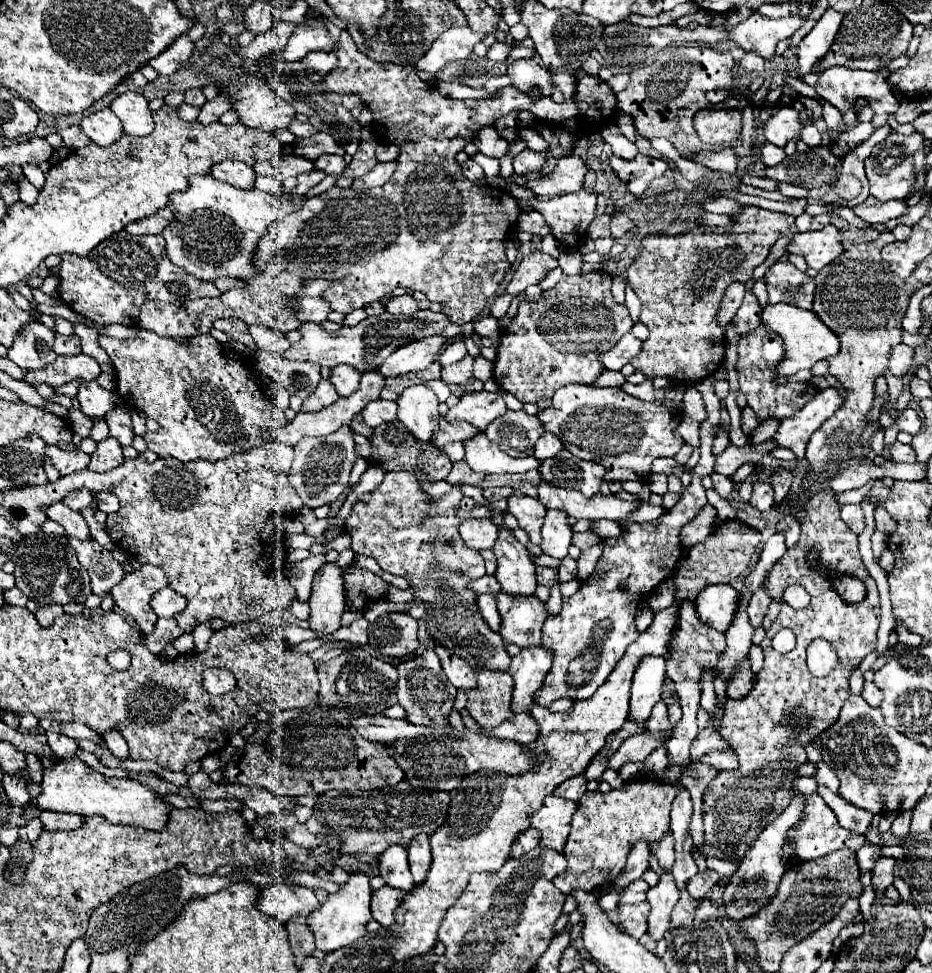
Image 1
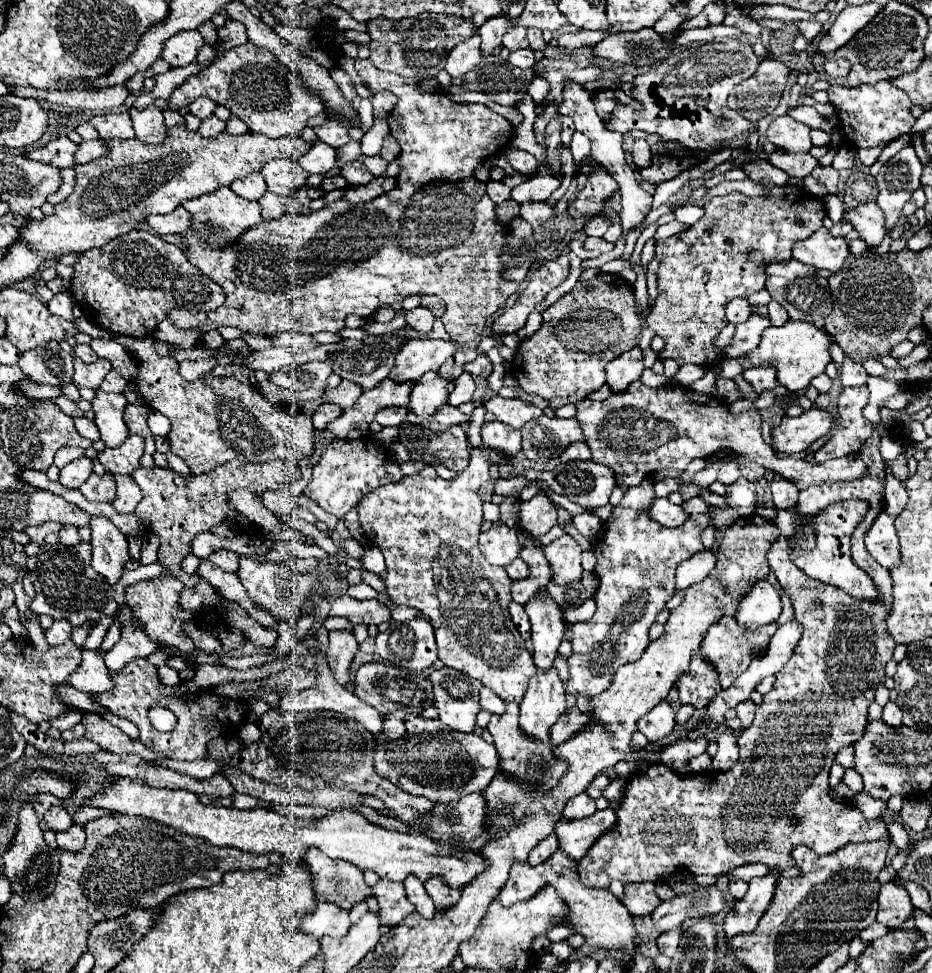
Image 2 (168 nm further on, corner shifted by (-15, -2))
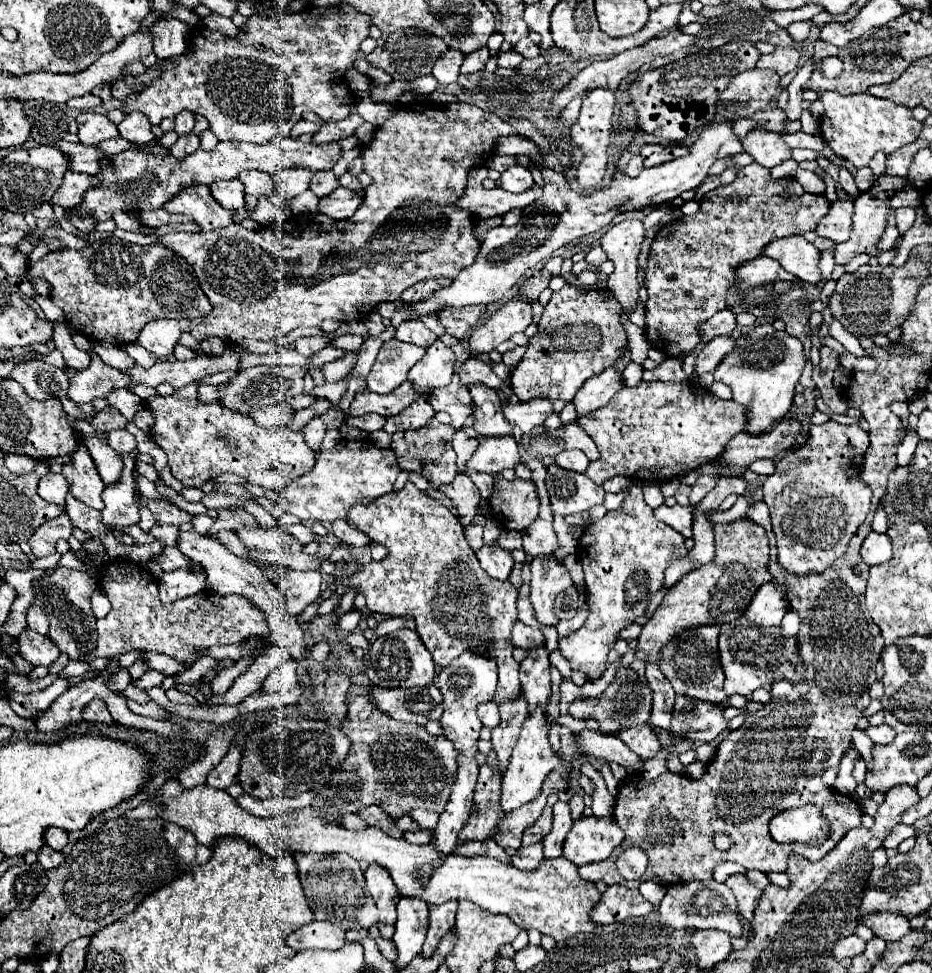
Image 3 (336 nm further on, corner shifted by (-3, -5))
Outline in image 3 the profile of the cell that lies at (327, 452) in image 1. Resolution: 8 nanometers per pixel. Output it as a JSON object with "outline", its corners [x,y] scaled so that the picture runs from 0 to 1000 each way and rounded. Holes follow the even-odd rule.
{"outline":[[[365,453],[358,461],[343,464],[339,478],[328,488],[315,492],[300,511],[305,525],[322,531],[354,538],[369,533],[373,521],[382,517],[395,517],[423,503],[427,490],[427,474],[421,461],[406,461],[391,453]]]}

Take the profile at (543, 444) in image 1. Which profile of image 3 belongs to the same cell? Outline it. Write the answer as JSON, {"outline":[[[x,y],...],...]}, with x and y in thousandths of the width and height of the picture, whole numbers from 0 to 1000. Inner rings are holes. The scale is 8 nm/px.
{"outline":[[[607,461],[603,466],[597,468],[594,476],[599,480],[605,480],[605,482],[612,482],[612,484],[620,484],[620,486],[627,486],[629,480],[631,480],[631,472],[624,464],[618,464],[618,461]]]}

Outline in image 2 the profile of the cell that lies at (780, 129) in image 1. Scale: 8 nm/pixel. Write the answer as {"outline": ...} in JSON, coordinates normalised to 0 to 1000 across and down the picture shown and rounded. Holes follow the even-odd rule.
{"outline":[[[848,119],[833,121],[826,127],[822,140],[833,152],[839,152],[841,156],[869,156],[871,152],[869,132],[850,123]]]}

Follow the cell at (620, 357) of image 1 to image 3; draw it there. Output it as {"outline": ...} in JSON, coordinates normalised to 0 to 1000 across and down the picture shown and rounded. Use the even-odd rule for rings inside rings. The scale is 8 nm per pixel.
{"outline":[[[652,377],[644,385],[631,390],[631,394],[627,394],[616,412],[620,429],[631,427],[642,418],[648,418],[667,398],[670,398],[670,387],[663,383],[661,377]]]}

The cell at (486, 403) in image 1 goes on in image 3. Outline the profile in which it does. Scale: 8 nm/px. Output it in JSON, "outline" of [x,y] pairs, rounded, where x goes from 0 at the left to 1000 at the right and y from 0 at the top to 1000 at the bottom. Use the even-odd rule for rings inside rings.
{"outline":[[[571,410],[564,414],[545,414],[539,418],[539,427],[547,437],[554,437],[560,445],[569,445],[571,439],[584,437],[586,429],[592,427],[592,412],[588,410]]]}

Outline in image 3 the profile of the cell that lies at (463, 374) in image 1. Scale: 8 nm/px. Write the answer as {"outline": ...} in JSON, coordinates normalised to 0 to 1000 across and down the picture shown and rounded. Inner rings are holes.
{"outline":[[[502,369],[494,379],[491,379],[494,392],[496,396],[504,396],[504,394],[519,394],[528,400],[536,400],[539,398],[539,390],[526,379],[526,375],[513,371],[513,369]]]}

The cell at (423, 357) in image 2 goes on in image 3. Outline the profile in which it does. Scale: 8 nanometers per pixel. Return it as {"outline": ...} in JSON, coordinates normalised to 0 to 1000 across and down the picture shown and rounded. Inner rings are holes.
{"outline":[[[418,348],[408,357],[408,363],[395,385],[395,400],[401,404],[418,404],[431,392],[446,371],[455,367],[457,359],[427,348]]]}

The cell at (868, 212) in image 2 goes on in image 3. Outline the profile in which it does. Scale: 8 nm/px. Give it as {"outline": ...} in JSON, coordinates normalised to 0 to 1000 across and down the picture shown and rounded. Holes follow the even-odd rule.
{"outline":[[[914,205],[895,207],[891,211],[888,221],[878,229],[876,239],[880,244],[893,246],[895,250],[908,248],[912,244],[912,237],[914,237],[914,217],[916,217]]]}

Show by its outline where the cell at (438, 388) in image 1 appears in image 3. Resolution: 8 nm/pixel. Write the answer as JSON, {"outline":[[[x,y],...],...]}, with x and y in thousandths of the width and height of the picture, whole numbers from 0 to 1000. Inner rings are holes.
{"outline":[[[487,383],[485,394],[481,398],[474,398],[472,402],[466,402],[459,410],[461,410],[461,416],[468,422],[479,422],[485,429],[485,437],[489,441],[496,441],[500,429],[504,427],[506,408],[502,406],[502,400],[496,398],[494,390],[489,390],[489,383]]]}

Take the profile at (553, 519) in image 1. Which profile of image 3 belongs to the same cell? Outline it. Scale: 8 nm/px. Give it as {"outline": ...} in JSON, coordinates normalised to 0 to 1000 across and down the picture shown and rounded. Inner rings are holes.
{"outline":[[[594,568],[590,570],[577,570],[569,579],[571,585],[571,622],[575,628],[575,634],[582,642],[594,644],[599,640],[599,634],[592,630],[594,614],[605,607],[607,603],[614,603],[614,593],[605,579],[601,579]]]}

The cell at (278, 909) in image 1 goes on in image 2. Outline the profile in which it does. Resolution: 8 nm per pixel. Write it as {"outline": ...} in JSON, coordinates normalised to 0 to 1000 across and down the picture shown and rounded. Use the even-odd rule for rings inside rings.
{"outline":[[[341,927],[339,937],[326,941],[326,946],[324,946],[326,958],[341,966],[345,962],[356,962],[356,964],[371,962],[376,952],[378,950],[376,950],[373,937],[358,929],[350,929],[350,927]]]}

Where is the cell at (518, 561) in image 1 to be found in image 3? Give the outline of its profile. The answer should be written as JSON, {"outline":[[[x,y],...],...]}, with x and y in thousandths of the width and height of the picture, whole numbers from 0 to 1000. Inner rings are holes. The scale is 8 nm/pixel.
{"outline":[[[577,663],[577,665],[569,665],[564,671],[567,671],[564,677],[558,681],[560,712],[569,731],[573,731],[577,725],[582,725],[584,729],[590,716],[588,667],[586,663]]]}

